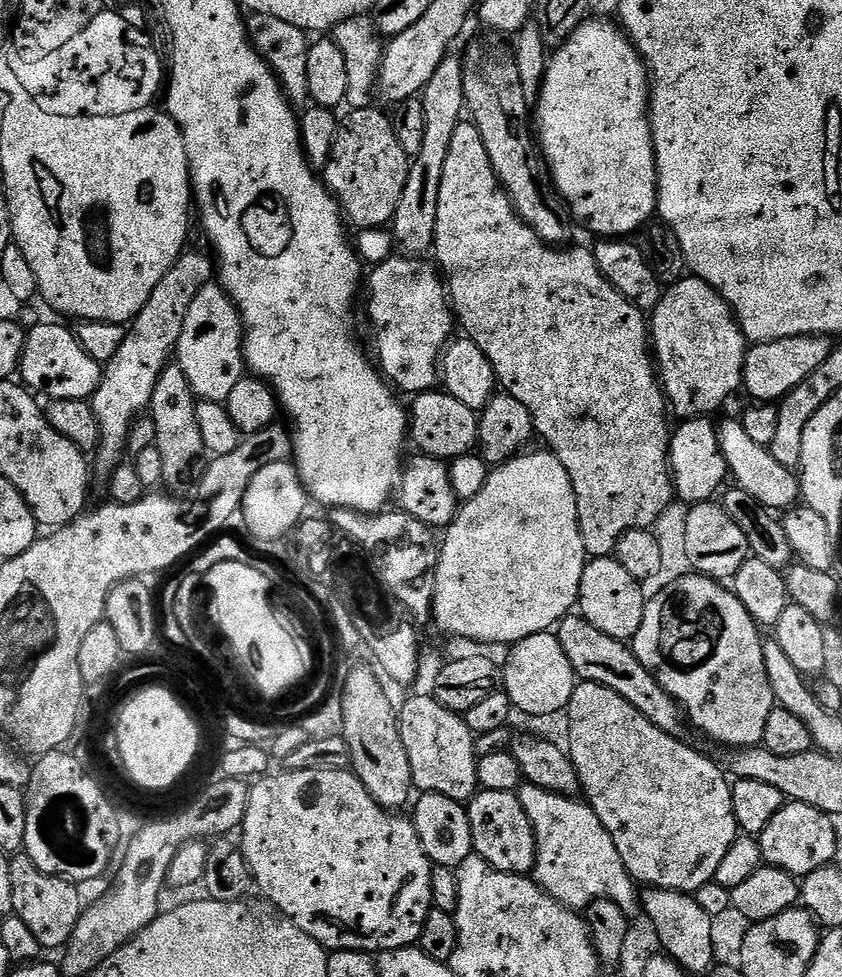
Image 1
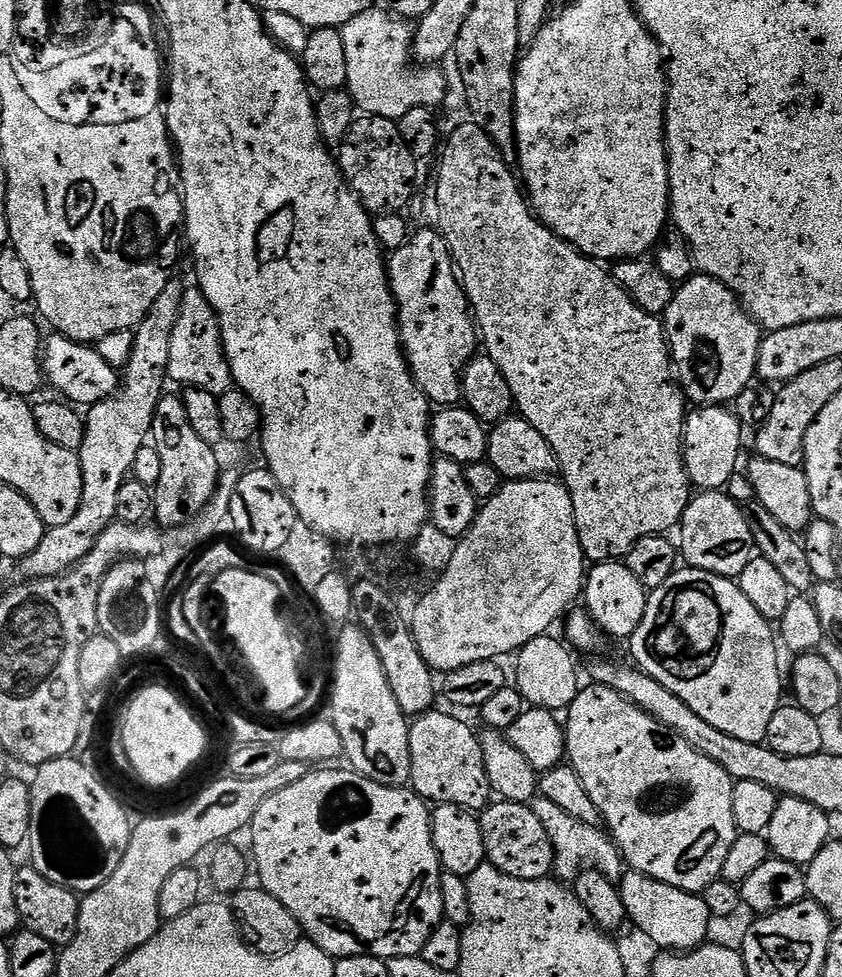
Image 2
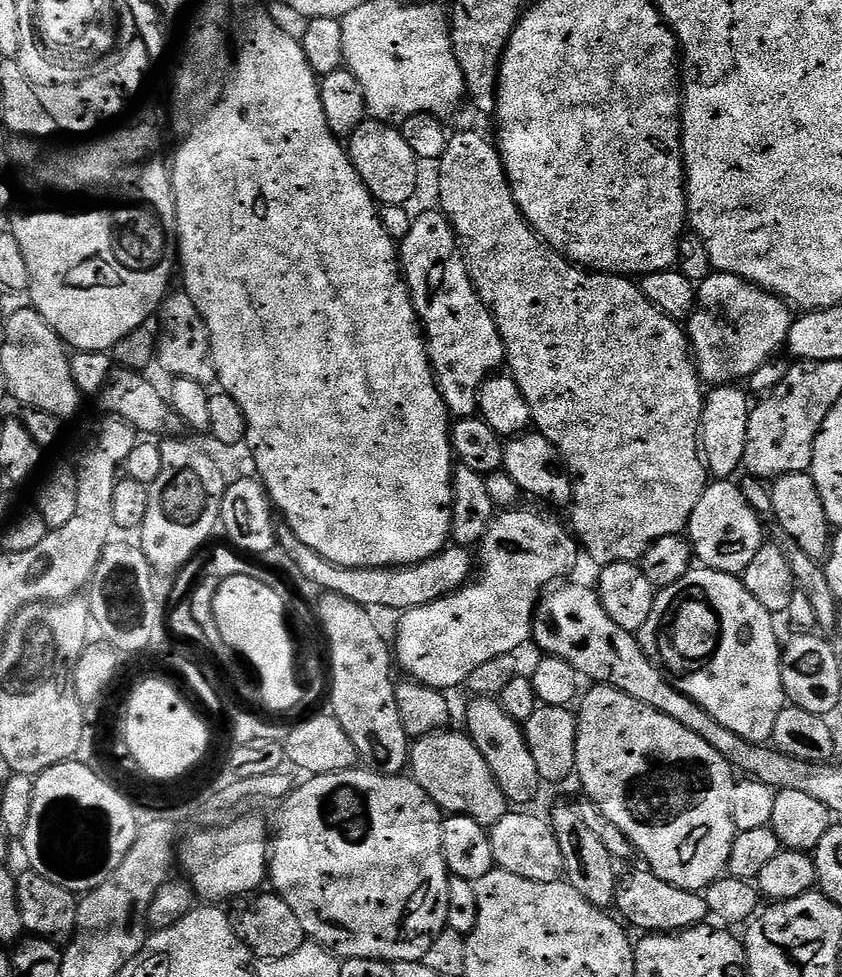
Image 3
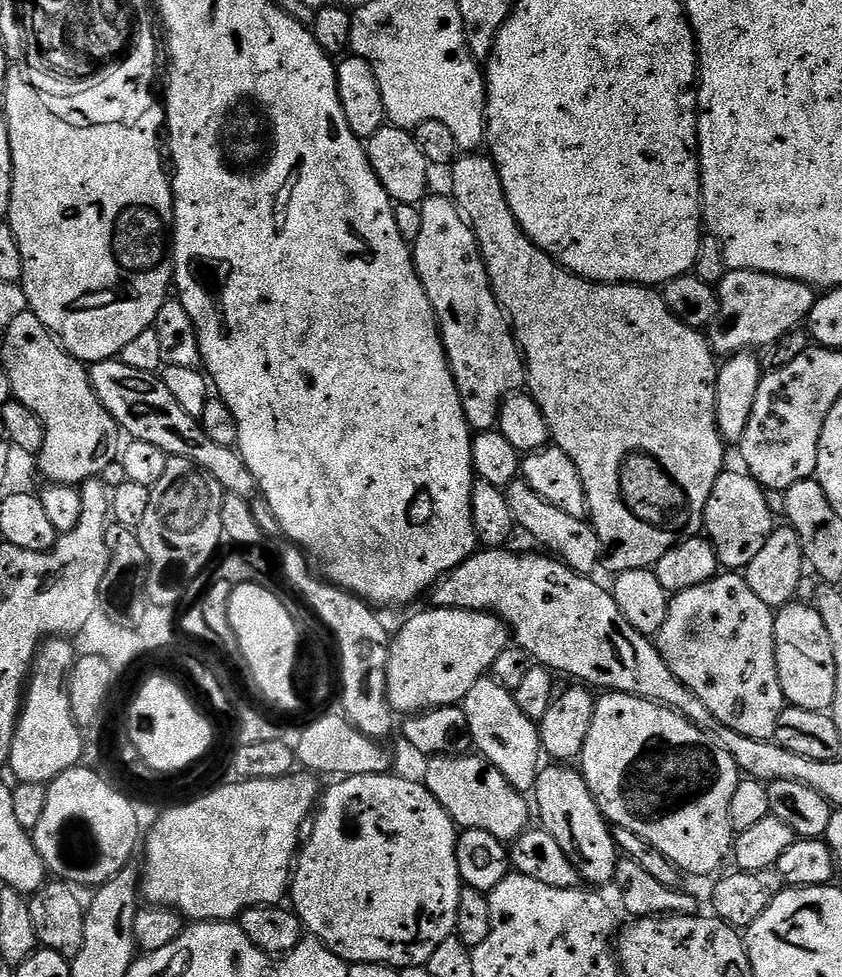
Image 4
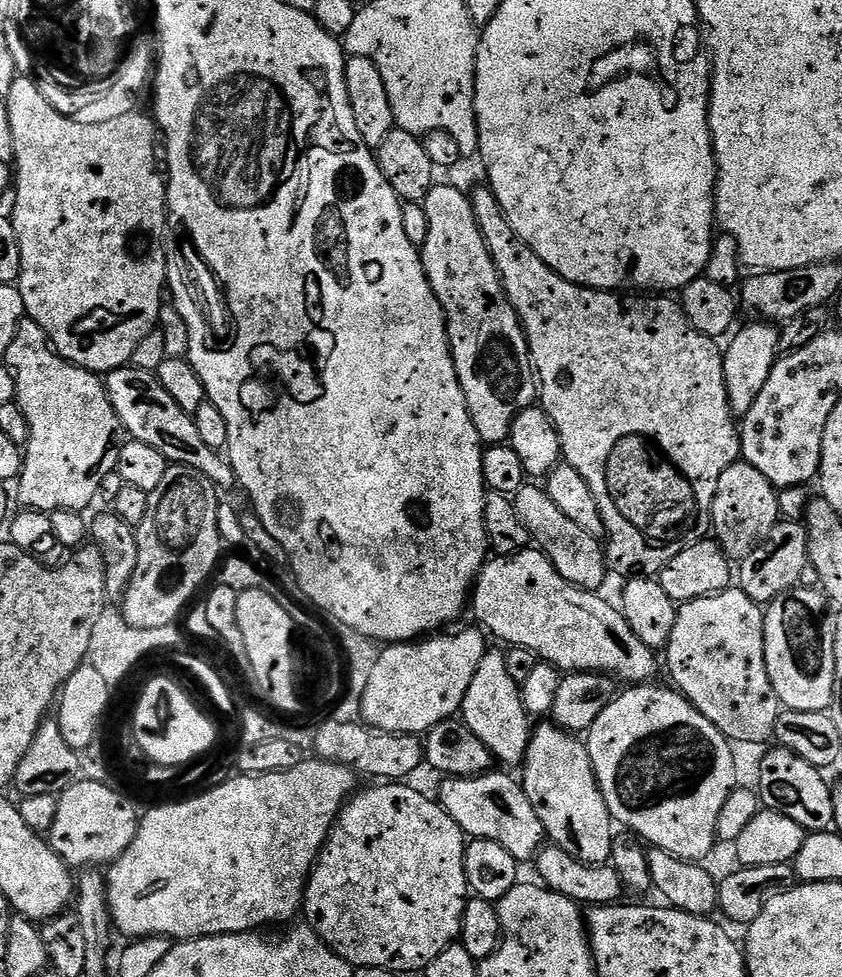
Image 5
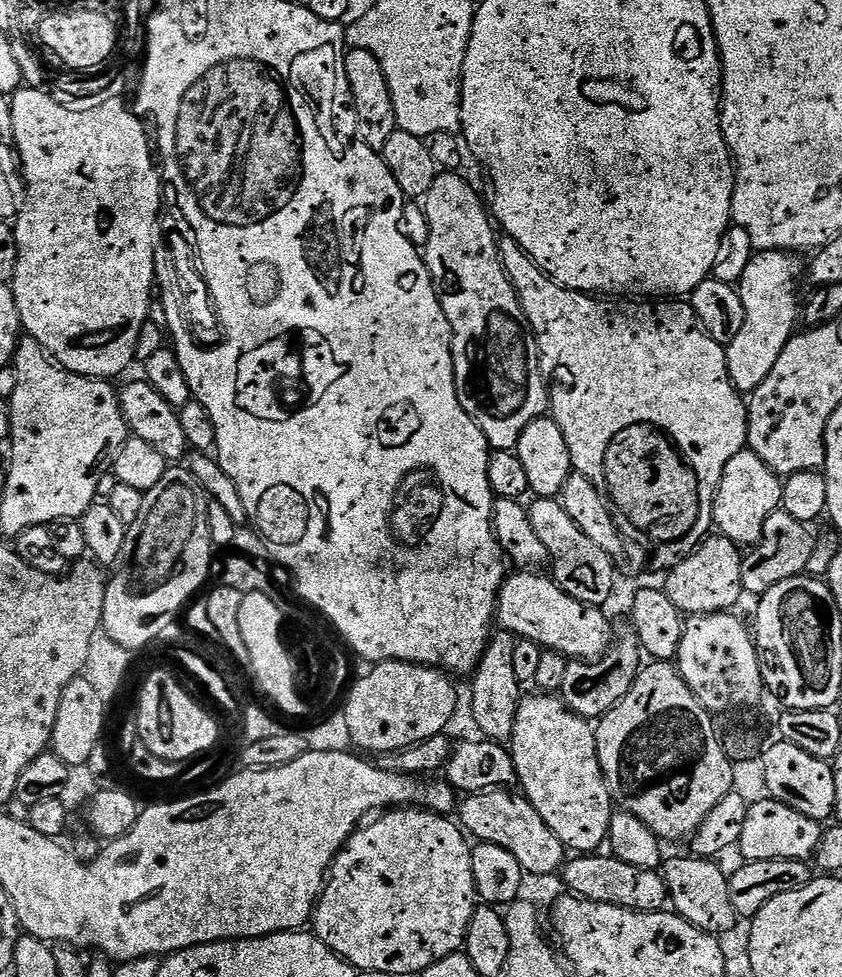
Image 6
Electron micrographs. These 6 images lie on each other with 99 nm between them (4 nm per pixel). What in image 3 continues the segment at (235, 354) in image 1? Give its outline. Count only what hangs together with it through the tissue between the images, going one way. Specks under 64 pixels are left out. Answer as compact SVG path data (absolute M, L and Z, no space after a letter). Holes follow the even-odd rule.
M183 292L169 293L165 297L158 314L157 365L170 373L171 377L190 378L204 387L217 383L217 368L214 364L212 339L205 319L198 313L198 308Z

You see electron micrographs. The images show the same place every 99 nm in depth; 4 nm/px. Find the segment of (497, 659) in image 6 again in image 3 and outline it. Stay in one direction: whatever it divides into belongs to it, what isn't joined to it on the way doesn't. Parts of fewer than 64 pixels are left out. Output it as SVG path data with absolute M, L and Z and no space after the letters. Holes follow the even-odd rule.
M473 697L466 710L466 732L482 751L487 765L495 774L495 780L506 794L509 803L514 806L528 806L538 794L542 781L525 741L523 727L502 710L497 699L491 697Z

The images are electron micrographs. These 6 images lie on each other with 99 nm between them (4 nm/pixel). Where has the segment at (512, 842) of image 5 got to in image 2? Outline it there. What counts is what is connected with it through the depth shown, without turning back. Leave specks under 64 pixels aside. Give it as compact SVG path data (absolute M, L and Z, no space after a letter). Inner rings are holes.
M433 710L417 716L408 729L410 738L410 787L433 805L453 804L477 814L493 803L494 793L484 765L478 732L448 712Z

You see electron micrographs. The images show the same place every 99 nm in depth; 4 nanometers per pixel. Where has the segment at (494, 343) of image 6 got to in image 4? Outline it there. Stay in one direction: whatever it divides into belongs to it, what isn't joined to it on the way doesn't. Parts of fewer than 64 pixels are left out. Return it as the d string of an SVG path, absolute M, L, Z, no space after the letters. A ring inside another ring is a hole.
M429 195L419 205L422 230L414 241L416 273L436 311L436 321L440 323L440 337L448 355L448 364L452 367L458 394L462 398L466 422L473 433L491 432L497 427L500 408L506 397L519 393L525 387L526 365L516 342L516 333L492 292L476 235L472 233L472 225L460 213L456 201L444 196Z

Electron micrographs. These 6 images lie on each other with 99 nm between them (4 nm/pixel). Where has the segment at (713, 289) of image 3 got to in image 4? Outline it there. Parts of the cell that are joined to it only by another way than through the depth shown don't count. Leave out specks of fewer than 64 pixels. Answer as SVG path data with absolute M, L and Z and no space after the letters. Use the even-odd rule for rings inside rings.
M729 270L718 285L720 305L706 329L712 351L721 357L736 352L752 352L776 344L787 332L803 325L818 299L817 289L794 278L782 278L754 270Z

